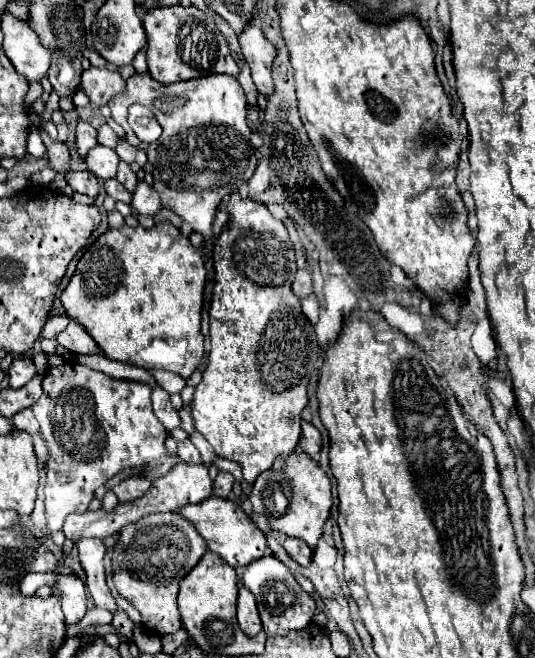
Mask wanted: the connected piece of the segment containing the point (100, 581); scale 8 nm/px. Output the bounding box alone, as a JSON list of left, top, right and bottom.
[76,538,118,612]

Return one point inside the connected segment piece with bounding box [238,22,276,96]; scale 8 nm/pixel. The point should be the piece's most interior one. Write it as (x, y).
(259, 53)

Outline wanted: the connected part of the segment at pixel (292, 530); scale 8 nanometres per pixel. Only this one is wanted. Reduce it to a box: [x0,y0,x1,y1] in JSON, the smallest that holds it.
[250,450,330,548]

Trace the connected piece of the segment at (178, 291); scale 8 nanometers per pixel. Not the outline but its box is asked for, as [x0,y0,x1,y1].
[60,222,206,378]

